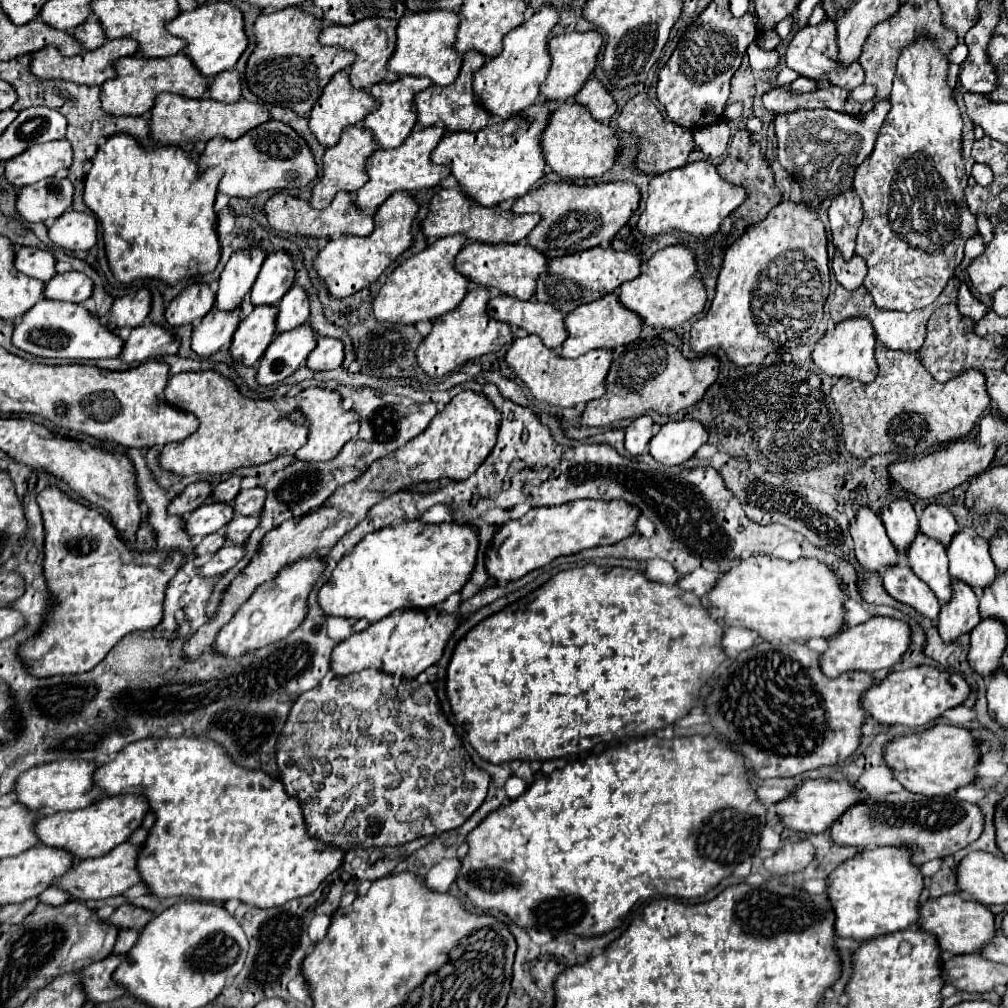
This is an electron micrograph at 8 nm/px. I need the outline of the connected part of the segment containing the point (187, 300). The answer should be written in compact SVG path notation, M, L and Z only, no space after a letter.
M191 284L165 308L165 320L173 328L191 326L195 320L201 320L213 308L213 304L215 294L207 284Z

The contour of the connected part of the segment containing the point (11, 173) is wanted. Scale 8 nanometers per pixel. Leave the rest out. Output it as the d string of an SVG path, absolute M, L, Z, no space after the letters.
M67 140L33 144L17 158L5 162L5 180L15 188L53 176L61 168L71 166L71 144Z

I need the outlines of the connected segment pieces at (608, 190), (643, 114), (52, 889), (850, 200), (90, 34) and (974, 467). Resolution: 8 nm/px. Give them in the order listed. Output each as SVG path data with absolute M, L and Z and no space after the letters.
M549 182L543 184L525 196L517 198L511 212L525 214L535 212L541 216L541 222L529 232L525 242L535 250L541 250L547 258L567 256L593 246L607 246L621 226L627 224L629 216L639 206L639 188L631 182L619 184L595 184L595 186L575 186L567 182Z
M637 94L633 96L621 110L621 114L617 116L617 126L633 136L639 138L637 144L637 158L633 162L633 166L643 172L643 174L663 174L675 168L681 168L687 164L689 154L695 148L693 142L693 134L677 124L673 124L671 120L667 120L663 116L663 112L651 102L649 94Z
M49 886L45 892L39 894L39 898L41 898L43 904L53 904L53 906L57 906L57 904L65 904L65 902L69 900L67 892L59 890L57 886Z
M847 190L839 198L833 198L829 208L829 222L831 222L831 240L835 250L843 254L845 260L853 256L855 250L855 234L861 224L863 210L861 200L853 190Z
M91 16L83 24L79 24L71 34L83 46L83 50L93 50L105 42L105 36L97 18L91 18Z
M959 440L947 448L939 448L937 452L925 456L925 458L917 458L917 460L909 460L909 462L893 462L887 466L887 476L891 480L893 488L901 488L907 494L913 494L919 500L929 500L935 496L941 496L957 486L961 486L963 482L979 476L981 472L985 472L991 466L991 460L995 456L995 446L977 446L973 442L967 440Z

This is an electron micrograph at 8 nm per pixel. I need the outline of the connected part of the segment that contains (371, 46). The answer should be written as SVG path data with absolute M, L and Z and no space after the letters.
M365 18L351 26L327 26L319 34L319 42L323 46L339 46L355 54L355 62L349 68L349 80L359 90L369 90L379 82L395 82L399 76L391 74L385 64L395 50L395 28L397 20L391 18Z

